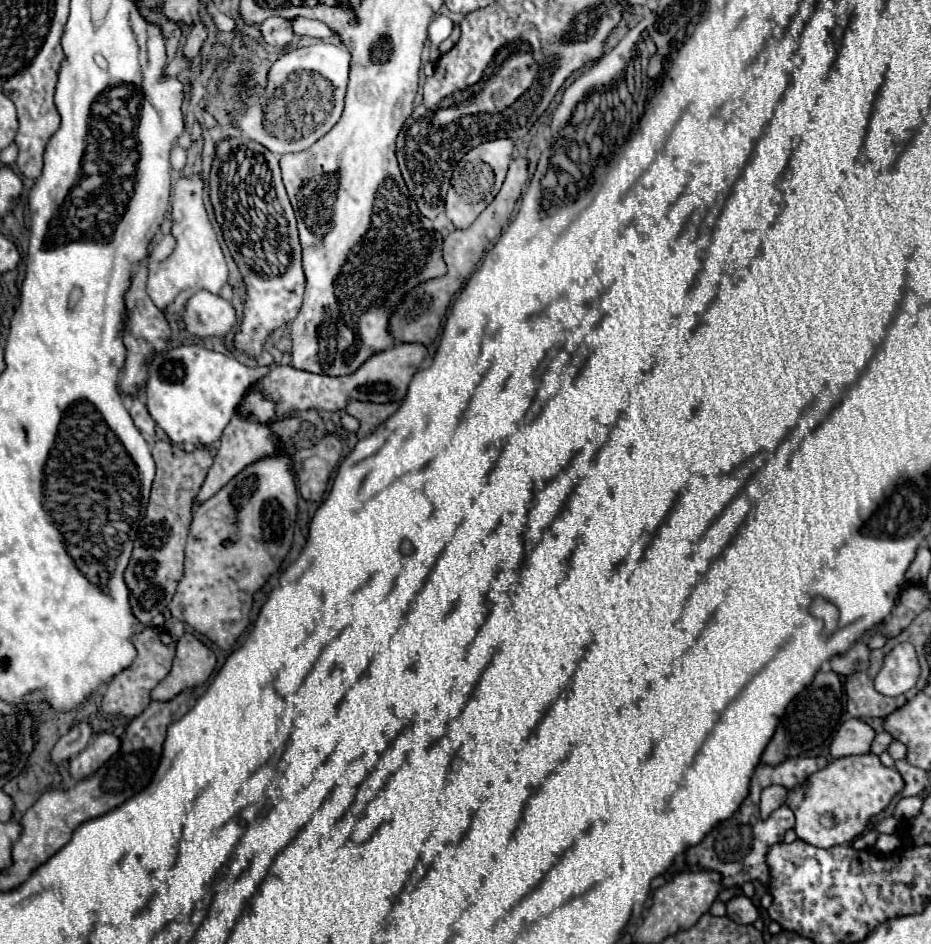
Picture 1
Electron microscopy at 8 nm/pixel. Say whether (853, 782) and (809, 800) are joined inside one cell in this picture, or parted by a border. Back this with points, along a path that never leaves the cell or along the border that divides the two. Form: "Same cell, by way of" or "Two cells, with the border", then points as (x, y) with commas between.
Same cell, by way of (817, 805)

